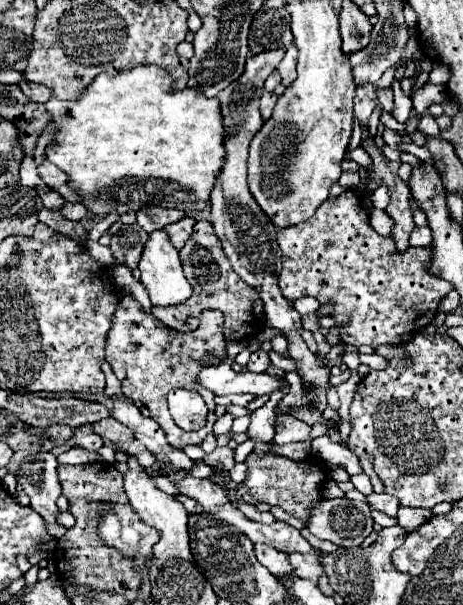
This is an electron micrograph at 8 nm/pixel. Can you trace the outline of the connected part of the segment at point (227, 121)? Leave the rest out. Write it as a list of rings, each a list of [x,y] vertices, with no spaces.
[[[277,49],[277,51],[265,51],[261,55],[249,57],[243,75],[217,95],[217,99],[221,103],[221,117],[223,117],[223,127],[225,127],[225,143],[223,143],[225,159],[223,159],[223,167],[221,167],[219,175],[215,179],[215,187],[211,189],[209,223],[213,225],[213,231],[217,233],[233,271],[247,285],[257,287],[257,291],[261,291],[267,323],[271,327],[287,333],[289,355],[295,359],[301,379],[305,383],[309,383],[311,387],[315,387],[315,385],[329,387],[327,365],[323,365],[303,343],[301,315],[289,305],[289,301],[281,295],[281,291],[277,287],[277,277],[281,271],[281,249],[277,245],[277,227],[271,223],[269,217],[265,217],[265,211],[261,211],[261,207],[257,207],[257,201],[253,199],[253,195],[247,187],[249,143],[251,143],[251,137],[263,125],[263,117],[259,113],[259,97],[263,93],[263,81],[269,77],[269,73],[275,71],[279,61],[283,59],[283,53],[285,53],[285,49]]]

